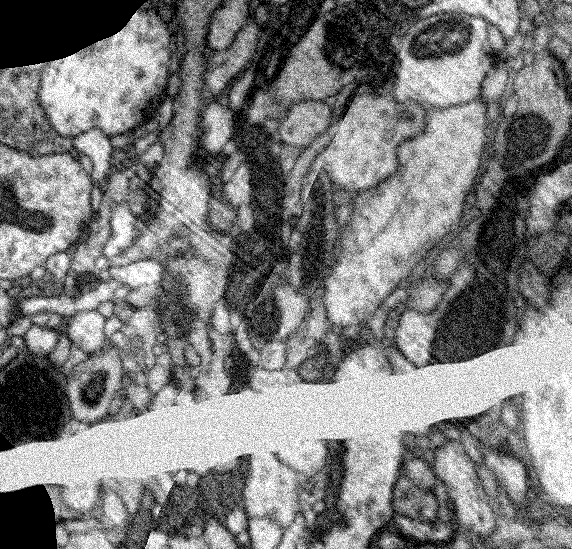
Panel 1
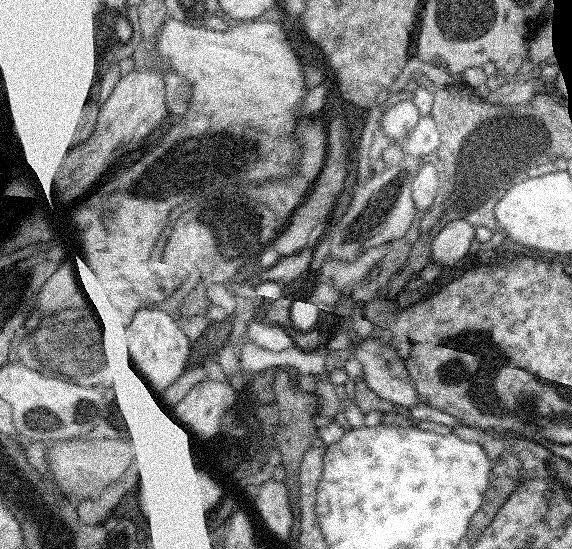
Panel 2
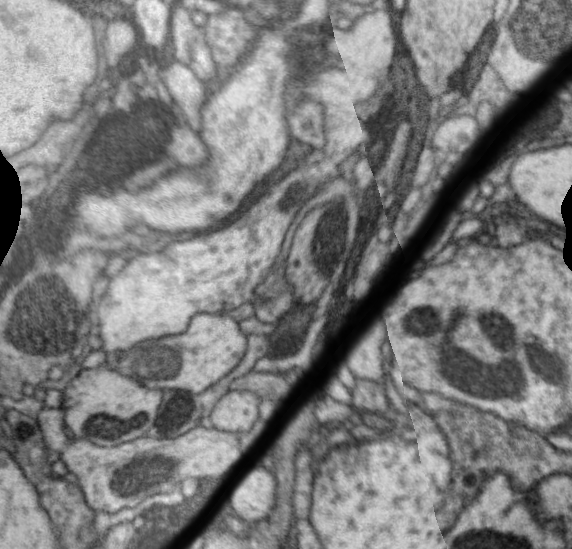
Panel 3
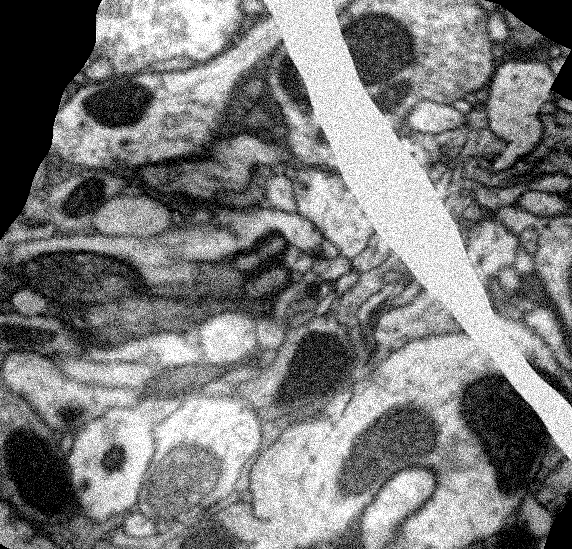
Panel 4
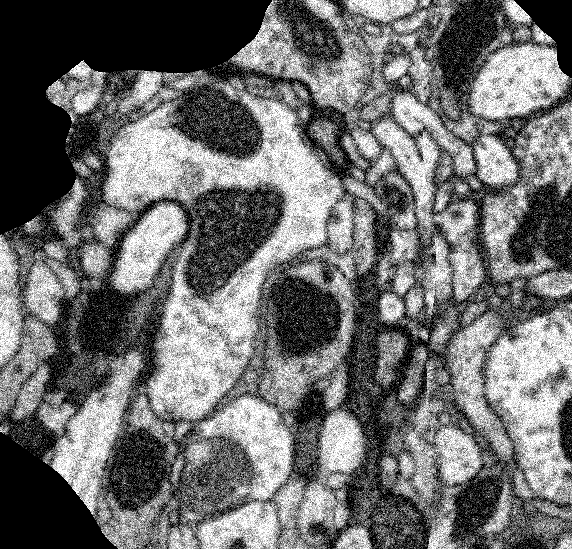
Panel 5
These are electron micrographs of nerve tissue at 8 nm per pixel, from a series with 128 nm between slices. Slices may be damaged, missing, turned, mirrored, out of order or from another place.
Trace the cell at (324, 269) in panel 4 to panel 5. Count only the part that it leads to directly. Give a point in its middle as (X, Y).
(406, 274)

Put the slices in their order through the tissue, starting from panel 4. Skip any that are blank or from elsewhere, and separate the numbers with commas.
4, 5, 2, 3, 1

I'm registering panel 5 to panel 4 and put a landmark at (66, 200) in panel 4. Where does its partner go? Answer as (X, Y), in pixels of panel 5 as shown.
(488, 502)

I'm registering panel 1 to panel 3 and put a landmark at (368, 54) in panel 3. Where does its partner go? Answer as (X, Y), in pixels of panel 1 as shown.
(278, 497)

